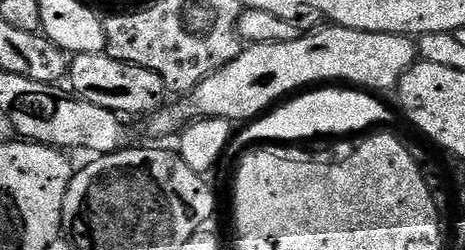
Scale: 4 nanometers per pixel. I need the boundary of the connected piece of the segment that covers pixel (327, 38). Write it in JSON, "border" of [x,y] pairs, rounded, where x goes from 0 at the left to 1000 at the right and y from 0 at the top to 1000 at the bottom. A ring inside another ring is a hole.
{"border":[[[703,108],[673,144],[649,136],[632,168],[531,180],[503,248],[477,264],[467,288],[454,288],[411,368],[419,460],[540,488],[574,452],[596,408],[665,344],[688,344],[699,328],[746,328],[783,360],[849,356],[877,276],[897,252],[899,176],[892,156],[843,144],[837,128],[772,128],[759,112]]]}

